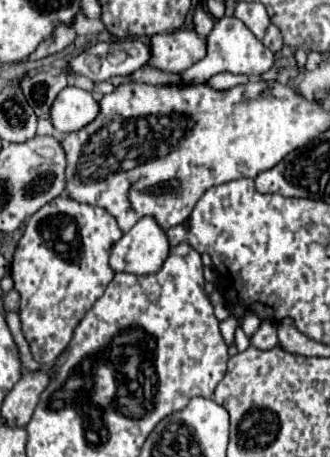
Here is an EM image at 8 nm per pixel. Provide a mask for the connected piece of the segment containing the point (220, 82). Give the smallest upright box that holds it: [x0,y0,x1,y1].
[208,73,248,89]

